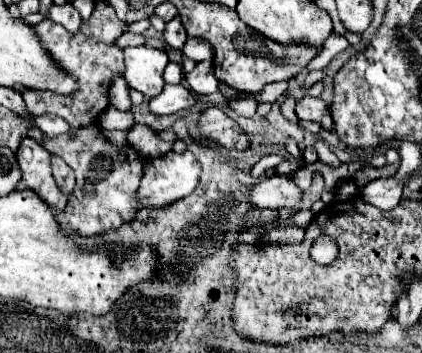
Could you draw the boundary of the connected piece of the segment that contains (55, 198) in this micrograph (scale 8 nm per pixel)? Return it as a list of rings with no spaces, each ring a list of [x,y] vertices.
[[[34,139],[22,141],[18,153],[16,153],[18,165],[22,169],[22,179],[18,181],[16,189],[32,189],[38,193],[38,197],[56,213],[62,213],[66,207],[66,197],[56,187],[56,181],[52,177],[50,169],[50,153],[38,145]]]

